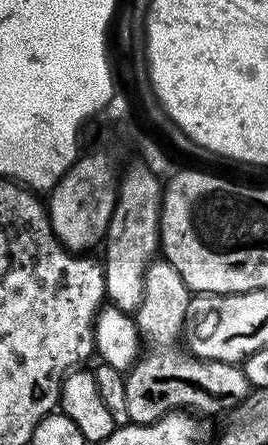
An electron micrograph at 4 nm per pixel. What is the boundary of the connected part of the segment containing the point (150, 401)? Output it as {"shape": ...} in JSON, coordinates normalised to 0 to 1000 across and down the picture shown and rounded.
{"shape":[[[575,580],[575,584],[560,589],[552,607],[541,611],[541,658],[526,672],[526,685],[511,692],[504,703],[504,726],[522,762],[534,766],[537,780],[545,773],[556,784],[549,784],[545,791],[537,784],[534,796],[515,798],[511,811],[496,816],[496,825],[481,829],[466,849],[474,858],[474,930],[493,951],[571,953],[593,939],[608,939],[623,928],[664,921],[716,921],[739,930],[795,930],[780,926],[828,926],[828,930],[851,930],[866,926],[873,917],[888,917],[888,912],[929,892],[937,865],[914,845],[910,825],[888,822],[881,816],[836,818],[828,809],[739,809],[731,800],[701,798],[683,789],[668,766],[679,762],[690,742],[690,708],[698,706],[698,688],[705,685],[709,672],[713,658],[705,645],[683,634],[683,625],[668,625],[668,607],[653,607],[653,598],[638,598],[608,580]]]}

